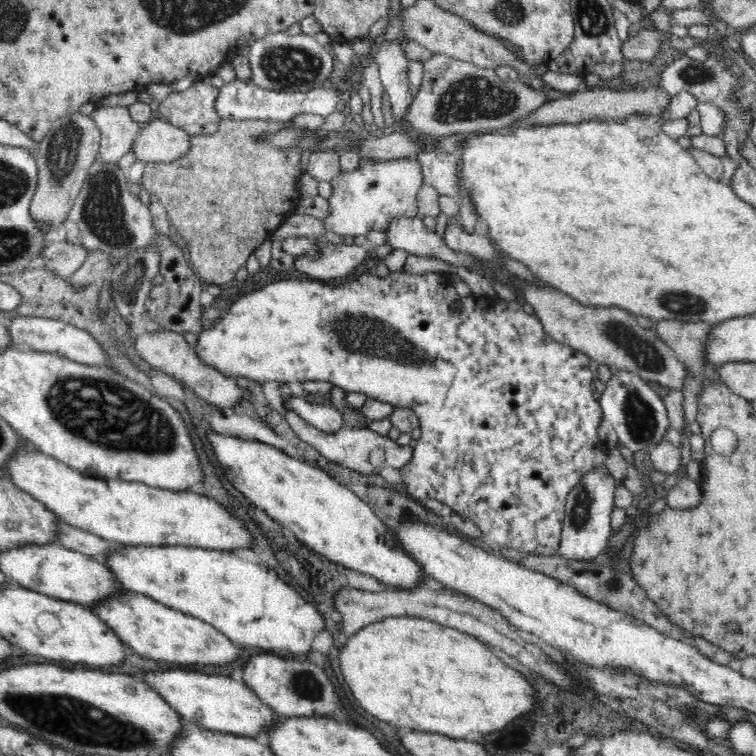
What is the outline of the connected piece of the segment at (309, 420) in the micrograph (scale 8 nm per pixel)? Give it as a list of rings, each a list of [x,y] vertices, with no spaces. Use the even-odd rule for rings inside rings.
[[[292,394],[283,405],[287,410],[293,410],[313,429],[320,430],[322,433],[334,434],[347,426],[344,416],[336,407],[327,403],[310,403],[306,400],[306,394],[303,397]]]

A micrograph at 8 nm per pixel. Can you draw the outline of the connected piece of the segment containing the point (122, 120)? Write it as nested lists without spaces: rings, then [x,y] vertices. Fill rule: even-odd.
[[[96,106],[90,115],[98,125],[100,154],[106,161],[117,161],[130,152],[134,139],[138,136],[143,124],[132,119],[128,107]]]

